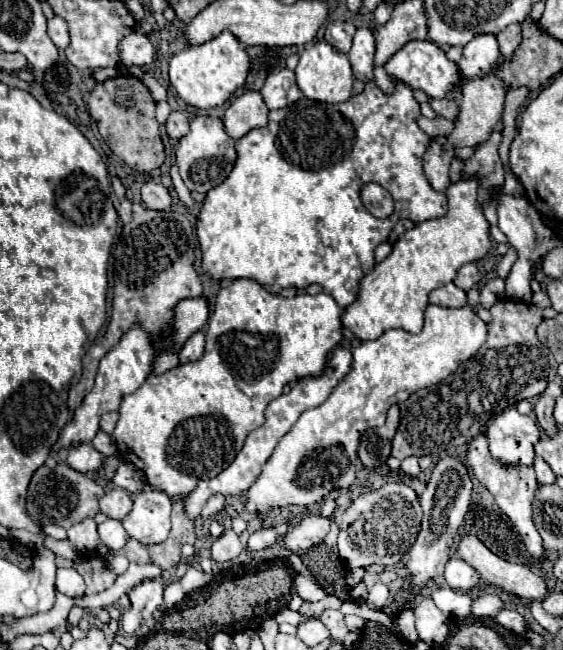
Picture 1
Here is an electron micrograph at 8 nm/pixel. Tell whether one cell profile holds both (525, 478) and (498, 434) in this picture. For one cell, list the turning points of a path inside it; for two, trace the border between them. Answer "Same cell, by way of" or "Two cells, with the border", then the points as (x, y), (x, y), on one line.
Two cells, with the border (483, 434), (486, 435), (486, 437), (488, 438), (488, 447), (491, 456), (497, 462), (500, 462), (501, 464), (504, 464), (508, 467), (533, 467)

